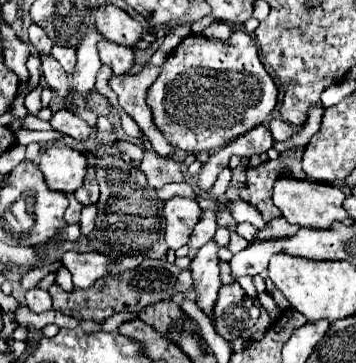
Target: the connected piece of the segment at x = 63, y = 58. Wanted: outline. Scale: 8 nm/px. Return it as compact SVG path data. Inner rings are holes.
M53 47L51 55L61 63L63 71L73 73L73 67L75 67L75 49L73 47Z

